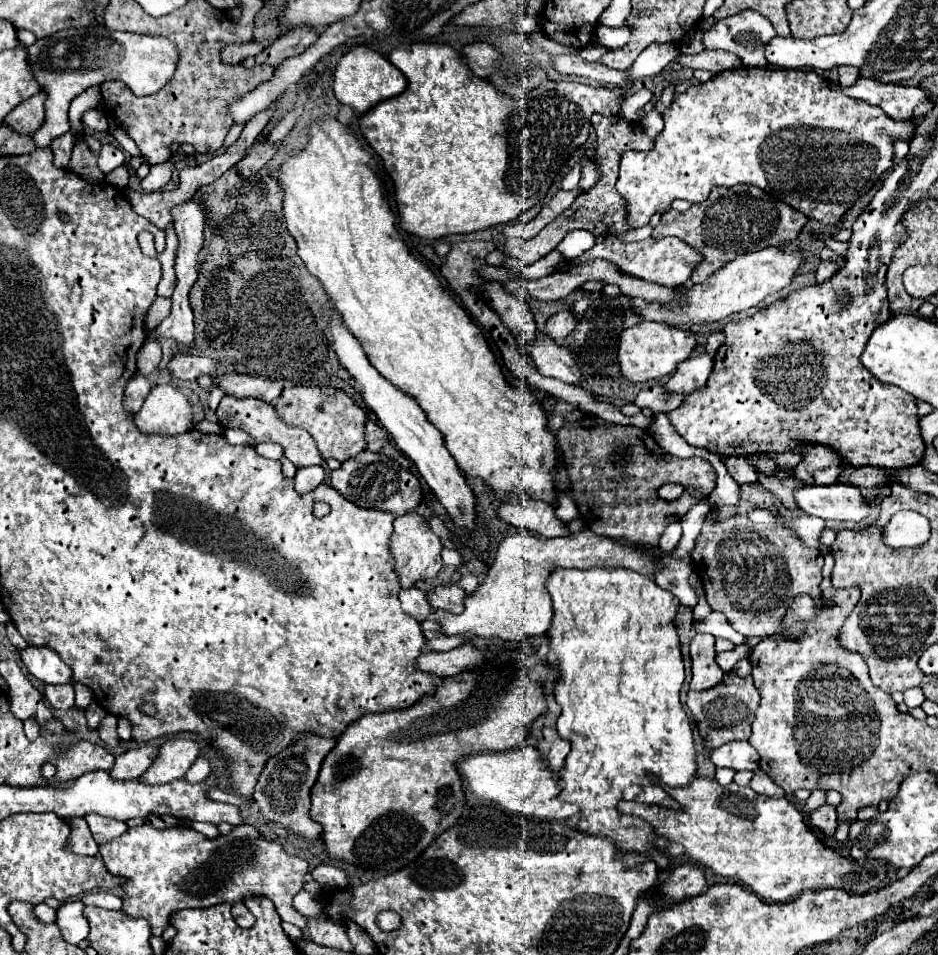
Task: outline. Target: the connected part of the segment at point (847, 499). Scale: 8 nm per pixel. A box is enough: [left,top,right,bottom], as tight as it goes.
[794,483,870,523]

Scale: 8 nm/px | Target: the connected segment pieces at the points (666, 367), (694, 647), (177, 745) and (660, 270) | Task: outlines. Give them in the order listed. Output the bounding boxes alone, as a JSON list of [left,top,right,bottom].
[[618,321,696,383],[690,635,724,691],[140,739,198,785],[562,235,700,287]]

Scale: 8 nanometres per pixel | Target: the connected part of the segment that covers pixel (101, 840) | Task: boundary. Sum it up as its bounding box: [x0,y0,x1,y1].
[84,813,128,845]

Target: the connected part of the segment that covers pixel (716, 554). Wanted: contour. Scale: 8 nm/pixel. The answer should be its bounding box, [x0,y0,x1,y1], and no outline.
[692,499,824,637]

